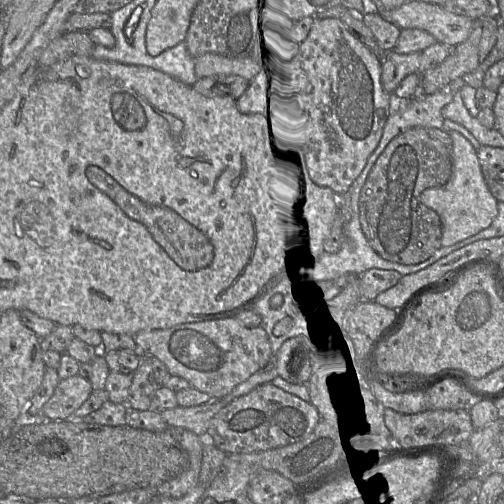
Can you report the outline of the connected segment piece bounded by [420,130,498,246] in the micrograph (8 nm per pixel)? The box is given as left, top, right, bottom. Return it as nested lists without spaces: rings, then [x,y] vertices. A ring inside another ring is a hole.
[[[450,130],[451,137],[451,175],[447,182],[439,187],[431,187],[423,190],[420,200],[423,204],[434,210],[441,220],[441,245],[450,246],[466,238],[469,238],[481,230],[488,228],[498,214],[496,198],[490,192],[477,156],[477,150],[472,143],[460,132]]]

